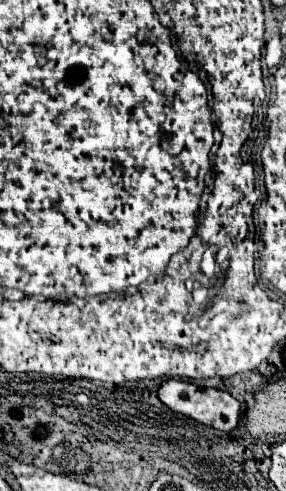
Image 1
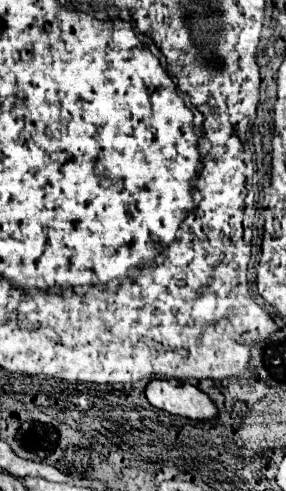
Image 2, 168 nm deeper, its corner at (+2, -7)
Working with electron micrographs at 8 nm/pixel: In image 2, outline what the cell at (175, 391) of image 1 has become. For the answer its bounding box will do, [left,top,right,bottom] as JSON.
[146,380,216,420]

